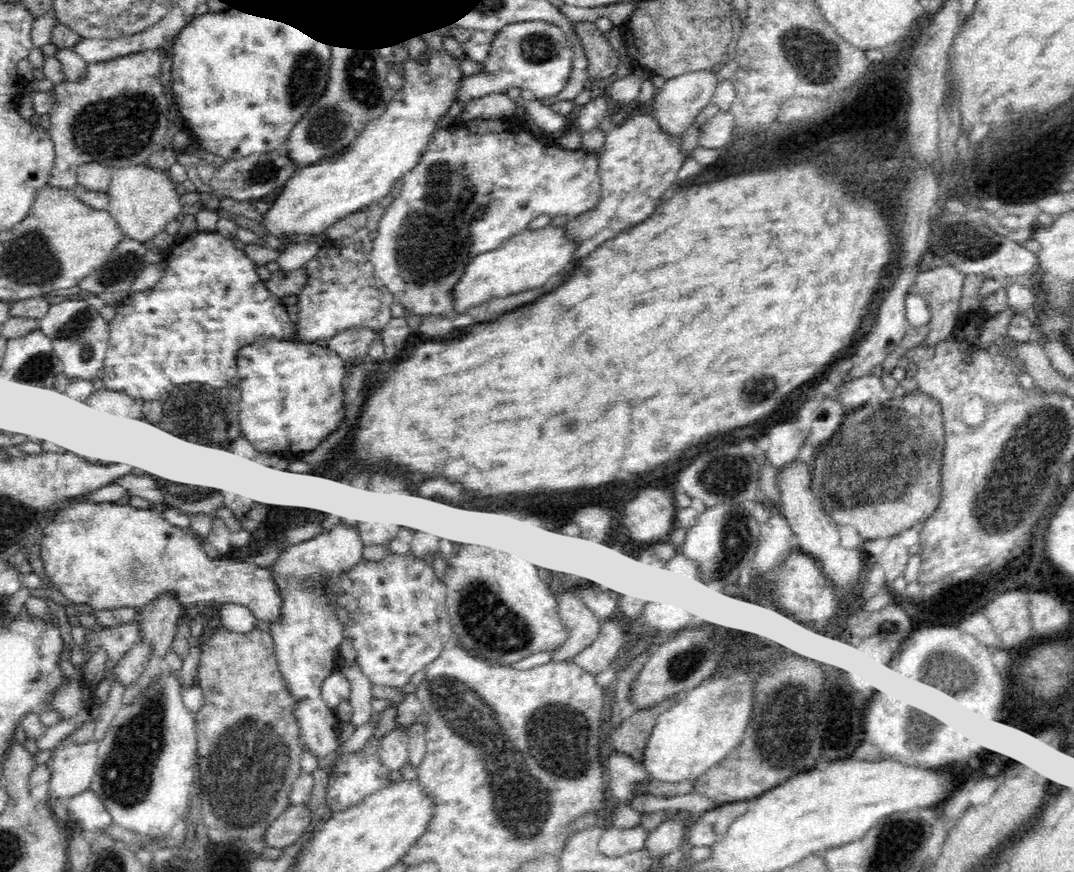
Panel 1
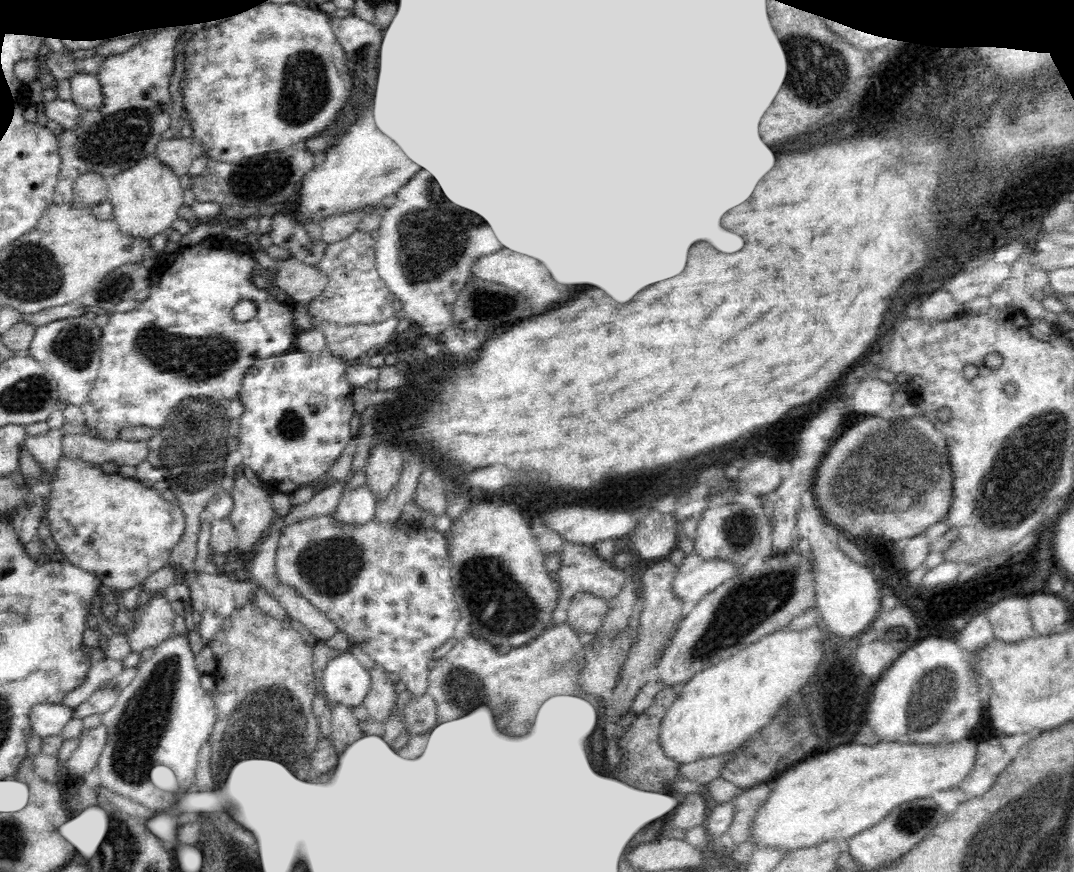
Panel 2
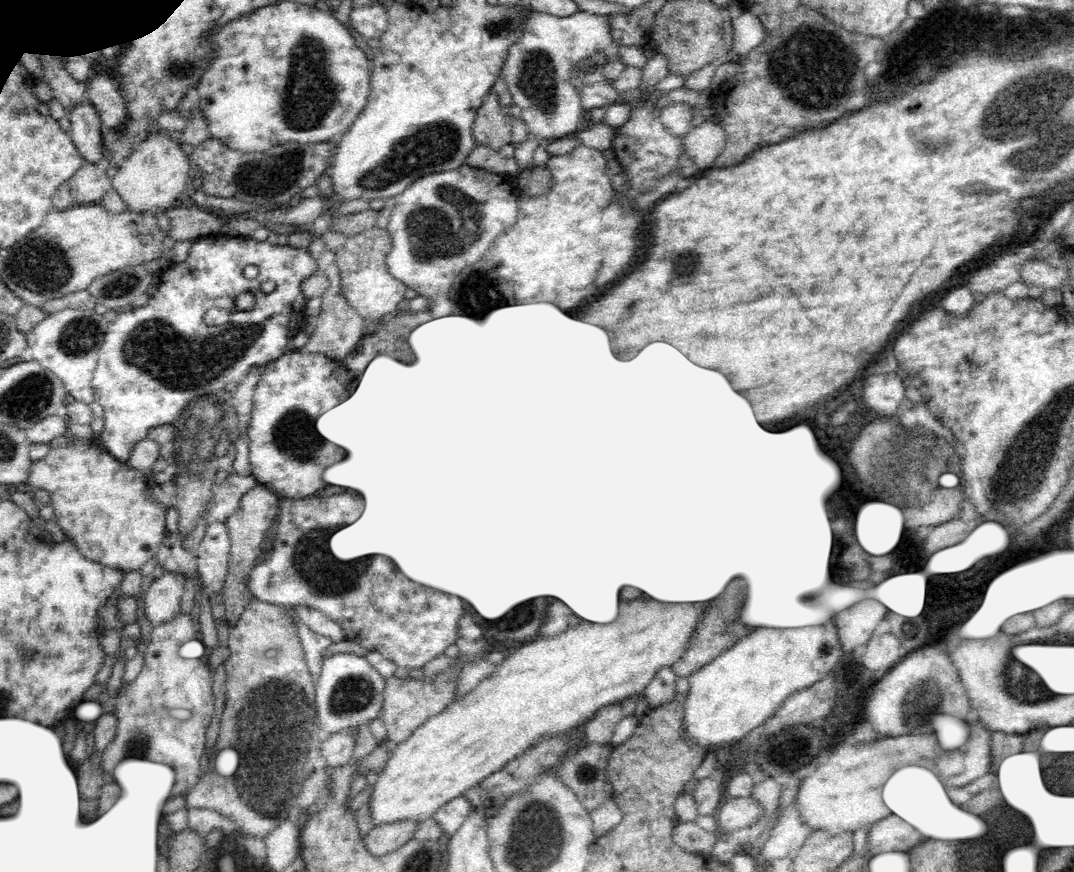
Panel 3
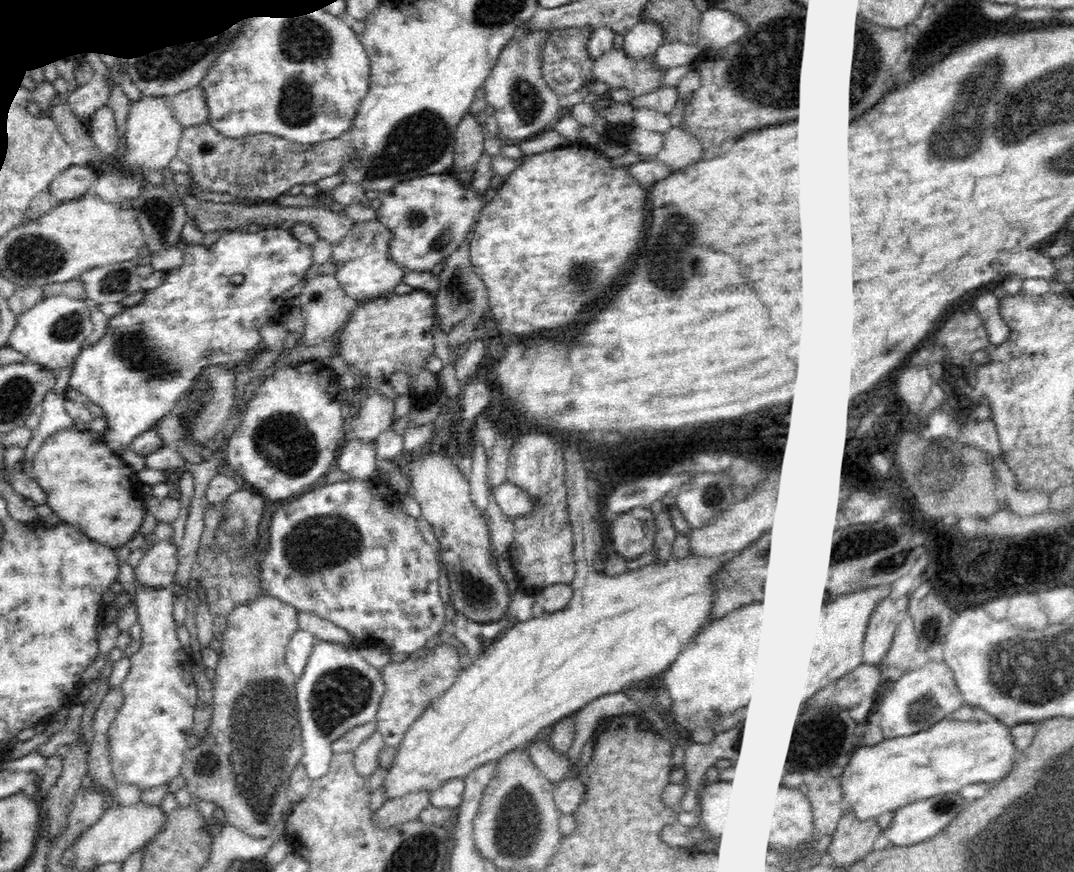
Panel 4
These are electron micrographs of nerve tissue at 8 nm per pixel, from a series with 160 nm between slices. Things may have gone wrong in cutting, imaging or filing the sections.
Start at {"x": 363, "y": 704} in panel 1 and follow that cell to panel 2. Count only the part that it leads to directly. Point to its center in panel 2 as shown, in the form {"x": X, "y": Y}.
{"x": 381, "y": 698}

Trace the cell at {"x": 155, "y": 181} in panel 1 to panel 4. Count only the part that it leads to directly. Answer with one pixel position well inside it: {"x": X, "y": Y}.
{"x": 153, "y": 137}

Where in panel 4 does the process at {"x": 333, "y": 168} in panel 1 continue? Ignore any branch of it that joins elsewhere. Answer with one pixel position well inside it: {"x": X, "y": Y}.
{"x": 429, "y": 54}

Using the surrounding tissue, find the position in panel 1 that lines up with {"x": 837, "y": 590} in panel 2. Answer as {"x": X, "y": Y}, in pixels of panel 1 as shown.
{"x": 841, "y": 579}

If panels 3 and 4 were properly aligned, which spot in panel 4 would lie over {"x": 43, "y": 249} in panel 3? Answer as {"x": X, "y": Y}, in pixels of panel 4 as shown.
{"x": 27, "y": 247}

